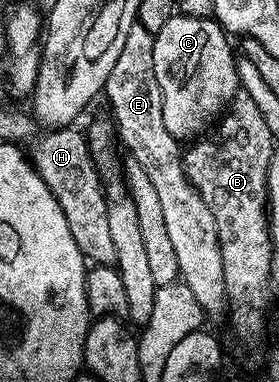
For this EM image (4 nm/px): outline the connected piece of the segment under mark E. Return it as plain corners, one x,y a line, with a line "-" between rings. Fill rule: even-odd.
140,23
130,25
126,45
122,45
122,53
118,53
114,69
110,69
103,94
108,95
108,103
112,106
110,118
119,142
124,142
125,149
132,154
131,162
145,171
162,204
162,218
174,257
178,257
180,279
190,289
205,316
220,319
224,315
225,318
230,304
224,288
218,229
210,209
206,209
206,201
202,201
198,189
194,189
186,177
181,140
166,130
162,117
162,89
158,89
158,77
154,77
154,36
146,33

